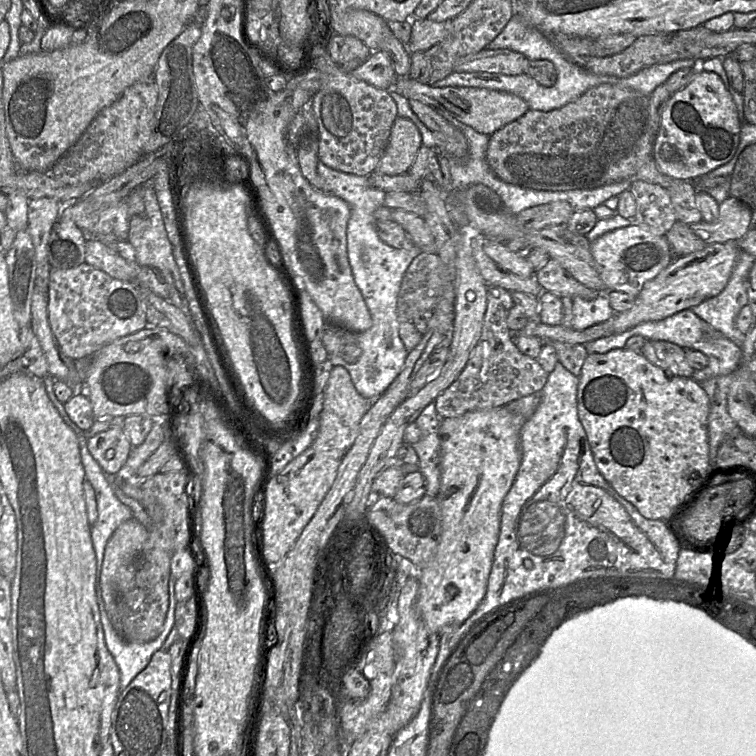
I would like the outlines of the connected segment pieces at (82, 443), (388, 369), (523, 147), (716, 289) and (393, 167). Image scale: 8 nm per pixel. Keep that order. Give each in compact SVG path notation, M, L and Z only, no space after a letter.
M48 375L43 378L45 389L47 392L48 397L50 398L51 402L55 406L55 408L58 410L59 414L61 415L62 419L65 421L65 423L76 433L78 437L78 443L80 448L80 456L82 465L85 472L85 479L90 482L92 485L95 496L96 496L96 504L97 504L97 511L98 511L98 517L96 521L90 526L90 532L91 532L91 539L93 548L95 551L96 556L96 576L95 576L95 590L101 590L100 586L100 576L101 576L101 568L102 568L102 562L103 562L103 555L105 546L113 534L113 532L117 529L118 526L120 526L123 522L126 520L129 520L133 518L133 512L131 509L123 504L116 496L112 489L111 484L108 481L107 474L102 470L100 465L97 463L97 461L92 457L90 454L88 448L87 448L87 431L82 430L79 428L68 416L67 412L64 409L64 404L60 402L55 393L54 393L54 383L55 378Z
M317 162L317 171L328 186L328 192L347 202L351 216L347 224L347 256L356 286L369 309L372 326L357 333L358 346L362 353L355 363L328 354L333 366L342 366L349 373L357 392L366 399L379 398L401 372L408 351L399 333L396 313L397 297L403 275L411 261L421 252L417 247L398 249L384 243L376 230L375 211L384 206L386 192L371 185L368 176L341 172Z
M600 84L589 89L579 98L559 109L549 112L529 109L518 119L495 131L490 135L486 154L487 162L494 173L503 181L534 190L570 191L575 189L592 189L614 182L631 181L641 166L653 158L653 144L656 136L653 134L652 120L649 116L648 107L649 96L645 96L634 90L619 88L611 84Z
M729 241L708 244L702 250L674 257L656 277L643 284L639 294L634 297L632 308L612 316L614 334L627 331L644 322L662 320L718 295L729 280L740 251L742 250L736 241Z
M398 116L391 128L386 150L374 172L385 175L408 172L421 145L421 134L414 122Z

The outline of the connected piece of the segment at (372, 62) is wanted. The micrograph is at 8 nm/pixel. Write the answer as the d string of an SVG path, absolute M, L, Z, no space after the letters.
M381 50L372 51L368 59L351 73L357 79L381 89L392 89L396 80L392 62L389 56Z

